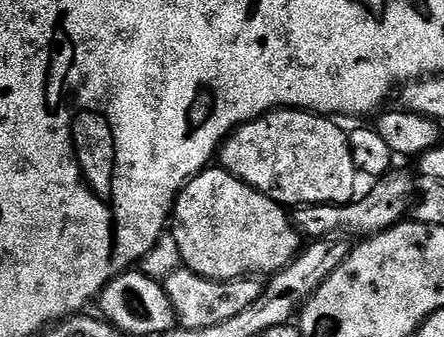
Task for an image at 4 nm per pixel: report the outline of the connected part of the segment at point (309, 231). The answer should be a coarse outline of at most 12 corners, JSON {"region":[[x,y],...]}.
{"region":[[387,173],[349,205],[304,205],[292,220],[306,239],[347,229],[363,238],[407,220],[415,174]]}

